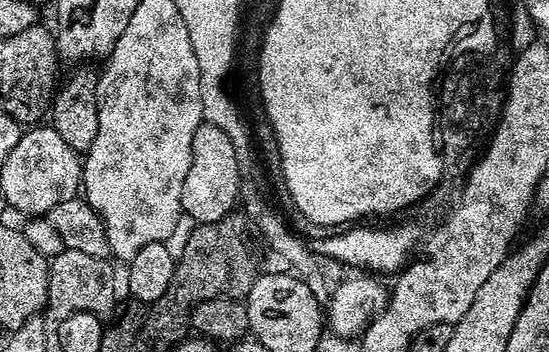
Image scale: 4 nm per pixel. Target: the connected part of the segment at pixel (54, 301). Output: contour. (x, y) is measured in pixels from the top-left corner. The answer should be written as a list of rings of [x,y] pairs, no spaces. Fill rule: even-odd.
[[[67,248],[52,257],[49,262],[47,283],[47,313],[53,316],[54,322],[67,319],[67,315],[75,315],[75,311],[87,311],[102,319],[114,316],[118,308],[117,281],[113,278],[113,269],[109,263],[106,258]],[[113,308],[115,308],[114,313]]]

